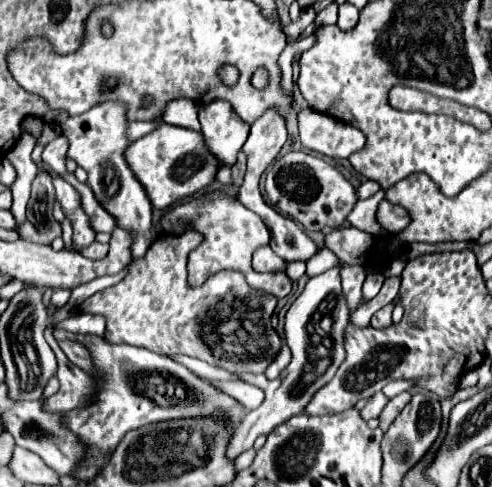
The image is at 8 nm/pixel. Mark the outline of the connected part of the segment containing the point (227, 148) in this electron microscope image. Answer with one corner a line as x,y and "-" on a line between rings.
215,100
213,104
199,108
199,122
209,152
223,166
233,166
237,152
249,136
249,124
245,124
225,100

